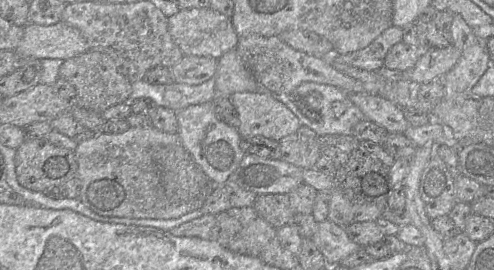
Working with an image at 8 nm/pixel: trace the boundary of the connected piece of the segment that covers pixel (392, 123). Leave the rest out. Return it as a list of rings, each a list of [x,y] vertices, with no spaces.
[[[349,93],[349,100],[363,113],[365,120],[384,127],[389,133],[404,133],[410,127],[403,109],[390,100],[372,93]]]

